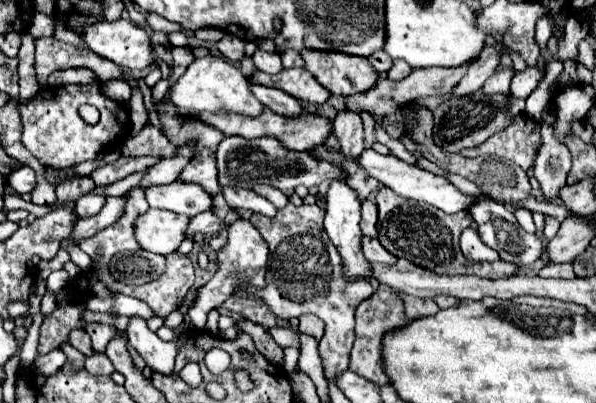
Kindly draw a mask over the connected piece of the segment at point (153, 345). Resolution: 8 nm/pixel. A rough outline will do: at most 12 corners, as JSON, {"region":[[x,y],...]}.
{"region":[[132,316],[126,330],[130,346],[152,372],[174,372],[174,358],[186,342],[183,323],[174,340],[164,342],[146,320]]}

